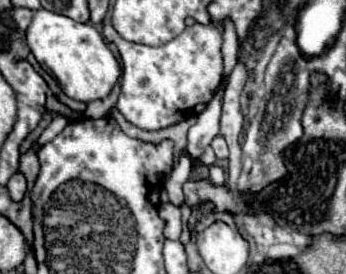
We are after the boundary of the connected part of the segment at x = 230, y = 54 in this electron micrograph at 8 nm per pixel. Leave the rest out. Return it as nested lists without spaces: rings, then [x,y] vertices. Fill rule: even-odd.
[[[226,20],[224,24],[224,46],[222,46],[222,56],[224,56],[224,74],[230,74],[232,68],[236,66],[236,56],[238,56],[238,36],[234,30],[234,24]]]

